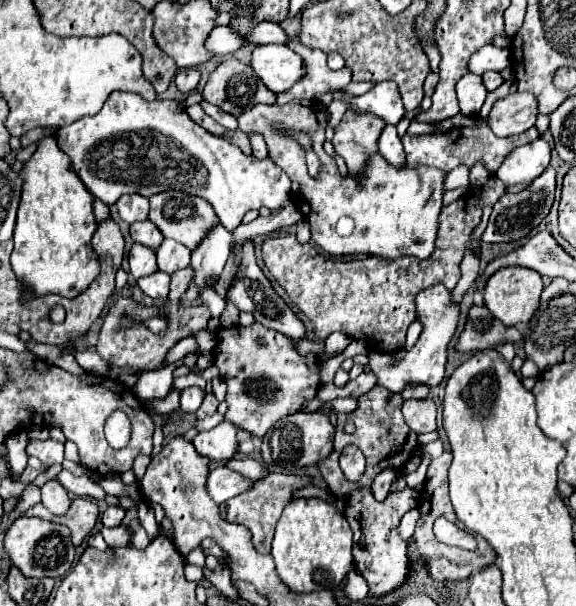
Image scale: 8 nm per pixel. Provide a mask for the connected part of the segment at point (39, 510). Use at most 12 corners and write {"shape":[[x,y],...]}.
{"shape":[[78,498],[64,516],[50,514],[44,504],[28,508],[26,516],[40,516],[70,528],[80,546],[98,520],[98,506]]}

